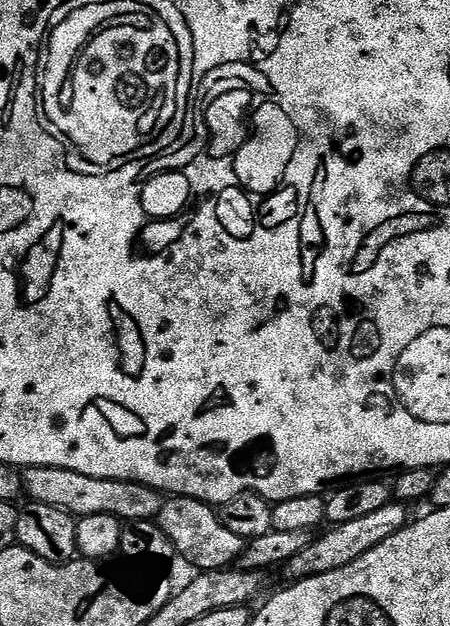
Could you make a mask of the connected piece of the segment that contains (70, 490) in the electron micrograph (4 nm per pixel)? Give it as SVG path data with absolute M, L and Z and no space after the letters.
M57 467L23 468L22 491L25 496L28 494L27 498L31 502L69 511L73 517L106 513L110 517L118 517L124 523L133 523L143 519L155 520L162 502L161 492L141 483L86 477L82 473L74 473Z

